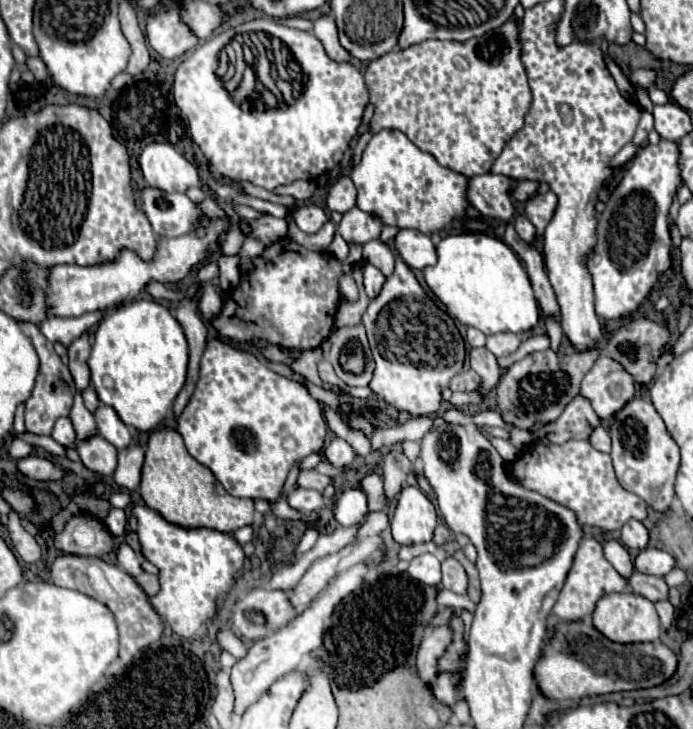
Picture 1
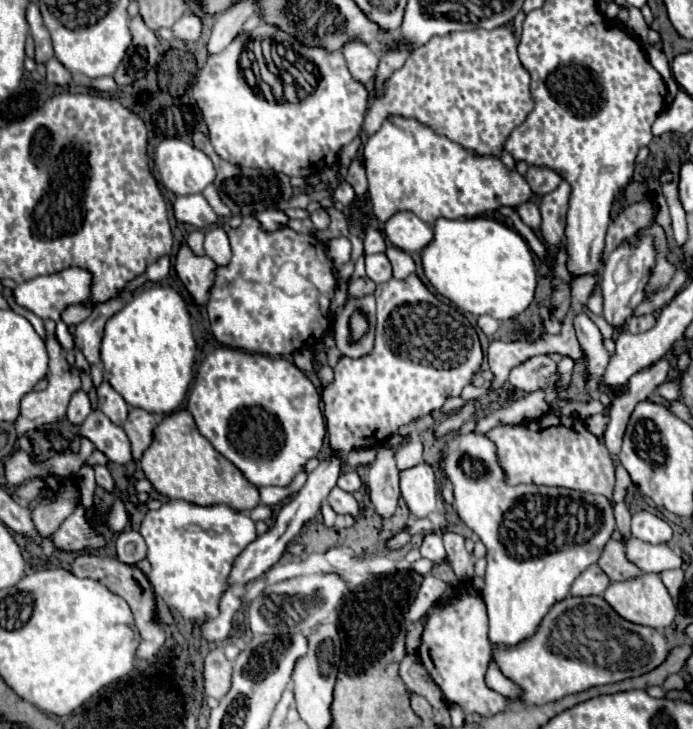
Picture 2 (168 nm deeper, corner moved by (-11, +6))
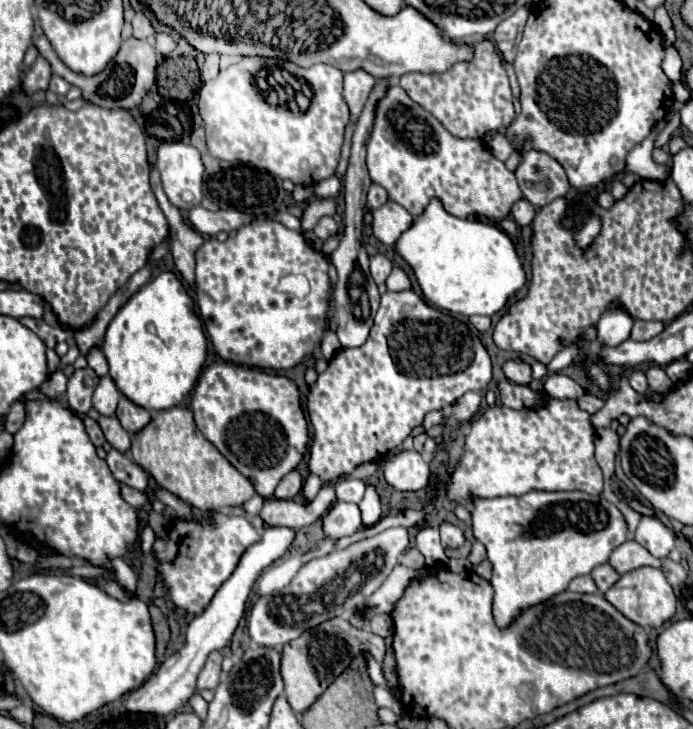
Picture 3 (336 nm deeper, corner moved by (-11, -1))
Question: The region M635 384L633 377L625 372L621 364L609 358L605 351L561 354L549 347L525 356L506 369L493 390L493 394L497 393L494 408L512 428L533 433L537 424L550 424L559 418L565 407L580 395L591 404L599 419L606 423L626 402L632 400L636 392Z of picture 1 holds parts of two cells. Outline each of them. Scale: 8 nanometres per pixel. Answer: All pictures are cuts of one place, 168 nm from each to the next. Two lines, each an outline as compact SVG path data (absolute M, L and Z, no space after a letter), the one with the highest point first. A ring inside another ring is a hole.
M549 347L525 356L510 365L501 376L493 390L493 394L497 393L497 405L494 404L494 408L512 428L533 433L537 424L550 424L559 418L565 407L580 395L581 381L600 354L601 350L561 354Z
M601 352L592 369L583 377L580 396L593 407L599 419L606 423L636 392L635 381L625 369Z

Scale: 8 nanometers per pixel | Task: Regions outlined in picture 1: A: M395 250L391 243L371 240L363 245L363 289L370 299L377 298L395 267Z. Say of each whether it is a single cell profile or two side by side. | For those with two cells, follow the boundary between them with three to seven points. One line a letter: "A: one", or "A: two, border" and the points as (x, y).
A: two, border (364, 263), (368, 262), (374, 265), (386, 277)

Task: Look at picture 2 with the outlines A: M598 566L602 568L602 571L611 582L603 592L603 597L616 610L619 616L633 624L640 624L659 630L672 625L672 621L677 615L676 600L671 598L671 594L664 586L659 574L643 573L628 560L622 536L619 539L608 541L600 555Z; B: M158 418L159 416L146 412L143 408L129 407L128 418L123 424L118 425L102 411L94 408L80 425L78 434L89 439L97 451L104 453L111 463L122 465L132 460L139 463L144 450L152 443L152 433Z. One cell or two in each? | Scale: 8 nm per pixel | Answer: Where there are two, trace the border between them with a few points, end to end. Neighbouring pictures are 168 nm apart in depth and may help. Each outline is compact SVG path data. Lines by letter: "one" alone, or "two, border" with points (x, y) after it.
A: two, border (643, 573), (629, 579), (613, 581), (611, 583)
B: two, border (121, 424), (130, 442), (130, 451), (133, 459)

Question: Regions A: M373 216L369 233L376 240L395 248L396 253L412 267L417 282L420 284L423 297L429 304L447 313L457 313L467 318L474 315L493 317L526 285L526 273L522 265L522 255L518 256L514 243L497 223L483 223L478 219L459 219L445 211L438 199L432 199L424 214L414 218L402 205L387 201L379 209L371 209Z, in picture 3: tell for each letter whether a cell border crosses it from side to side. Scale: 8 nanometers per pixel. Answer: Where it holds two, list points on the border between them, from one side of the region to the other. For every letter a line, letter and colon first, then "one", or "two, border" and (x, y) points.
A: two, border (415, 218), (411, 225), (395, 241), (393, 246)

